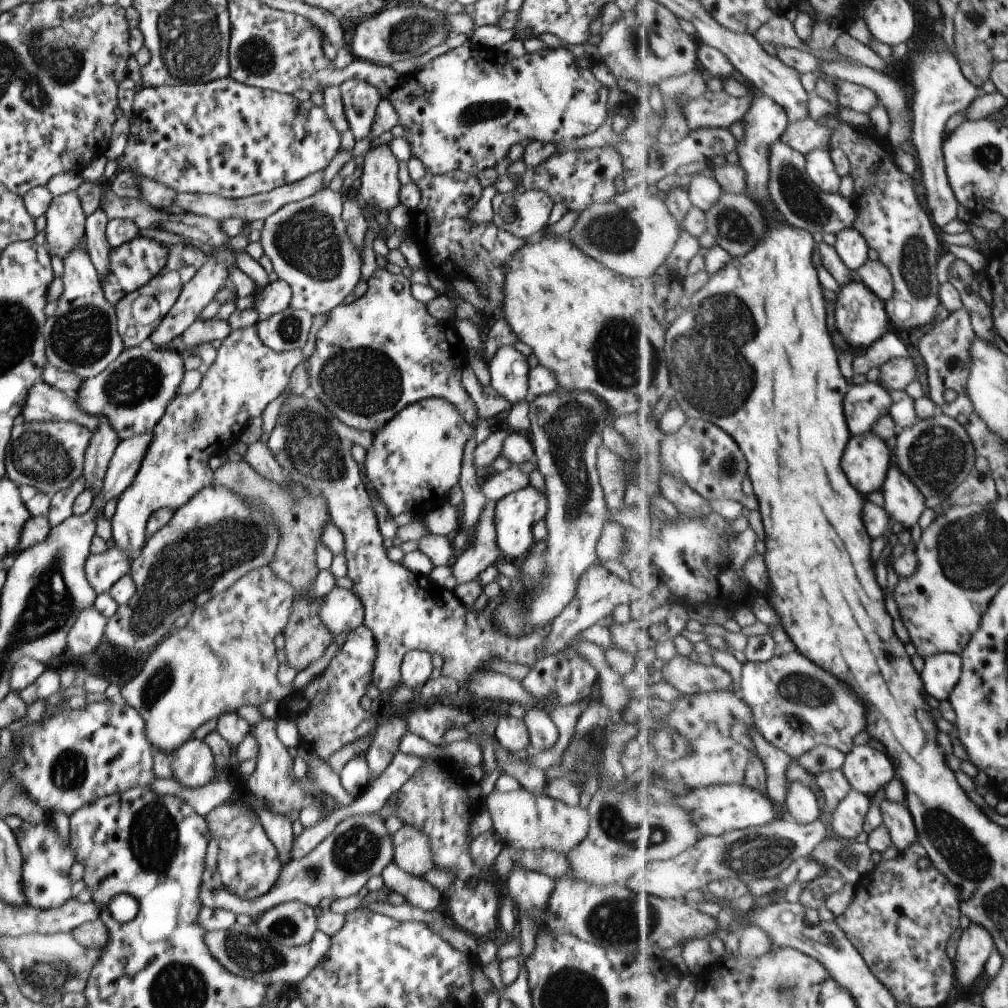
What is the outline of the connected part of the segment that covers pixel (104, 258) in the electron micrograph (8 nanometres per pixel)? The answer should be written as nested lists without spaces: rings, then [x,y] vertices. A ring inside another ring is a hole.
[[[100,208],[84,217],[84,248],[99,279],[108,274],[108,252],[111,248],[105,236],[107,221]]]

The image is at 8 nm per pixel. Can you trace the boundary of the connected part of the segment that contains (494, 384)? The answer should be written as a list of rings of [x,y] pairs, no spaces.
[[[513,345],[499,347],[488,360],[489,384],[506,401],[515,404],[526,395],[529,366]]]

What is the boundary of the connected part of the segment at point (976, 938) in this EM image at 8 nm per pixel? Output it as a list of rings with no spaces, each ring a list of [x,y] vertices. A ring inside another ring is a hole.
[[[971,922],[958,942],[954,964],[957,966],[957,979],[963,987],[975,984],[983,976],[988,958],[995,950],[991,933],[985,930]]]

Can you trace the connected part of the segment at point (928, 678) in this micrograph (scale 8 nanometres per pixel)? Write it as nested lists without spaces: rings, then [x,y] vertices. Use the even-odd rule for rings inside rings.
[[[939,653],[925,659],[923,682],[927,684],[927,692],[939,702],[949,701],[962,678],[962,656],[957,653]]]

